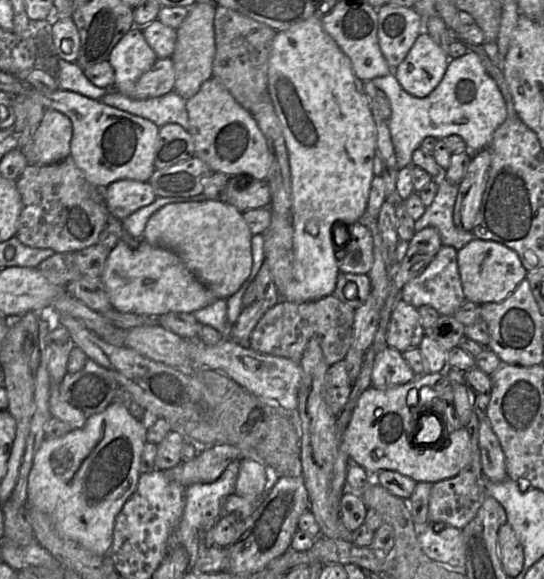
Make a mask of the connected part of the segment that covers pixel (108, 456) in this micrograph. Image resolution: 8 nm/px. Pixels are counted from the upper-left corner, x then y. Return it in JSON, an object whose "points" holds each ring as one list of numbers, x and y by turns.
{"points":[[111,402,102,412,88,416,81,428,71,429,58,438,45,438,28,476,27,505,47,515,61,535,89,552,107,555,112,546,115,519,138,486,146,433,147,426,134,418,124,404]]}

